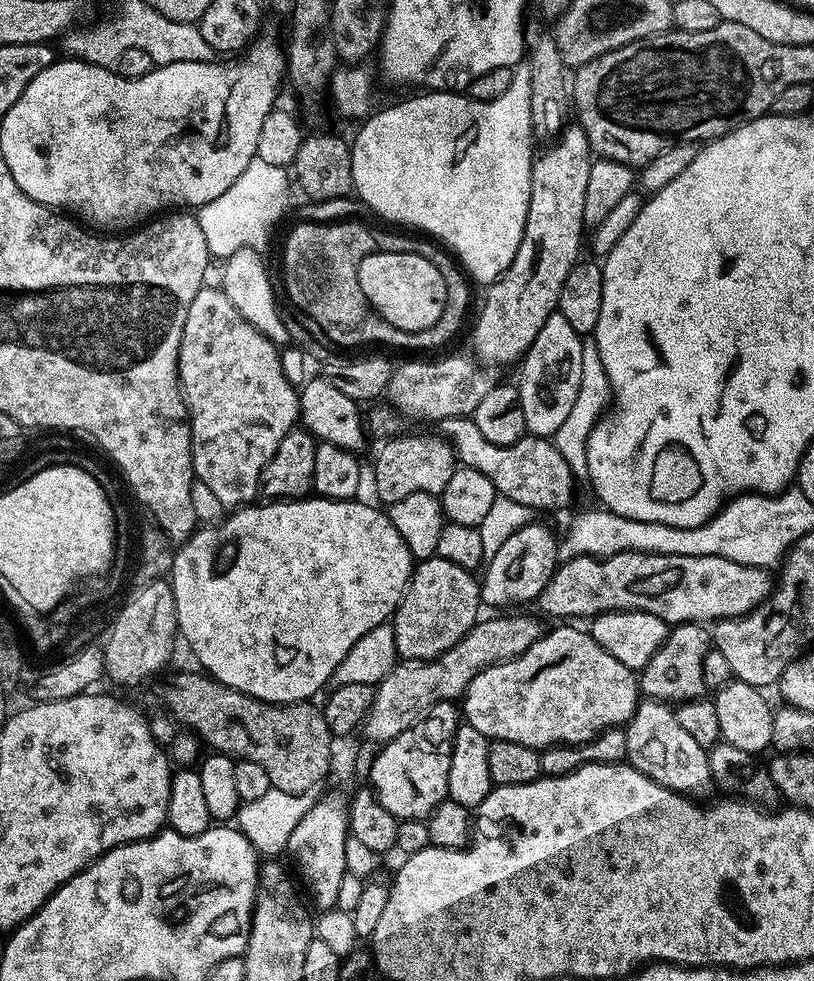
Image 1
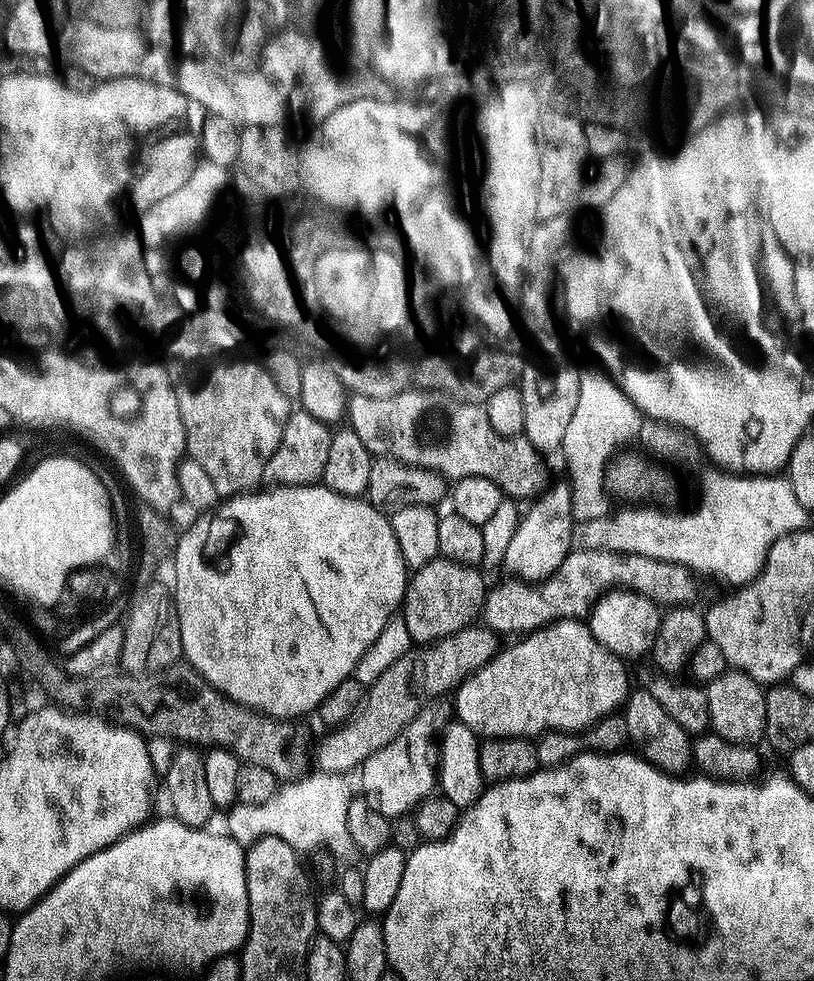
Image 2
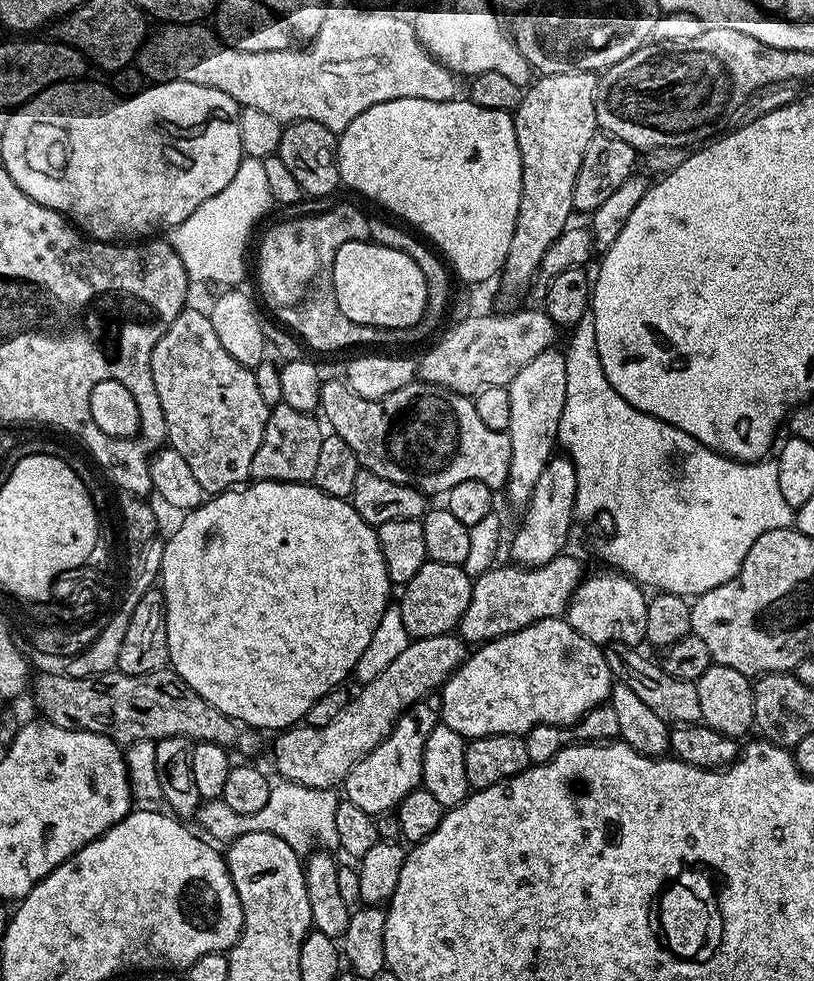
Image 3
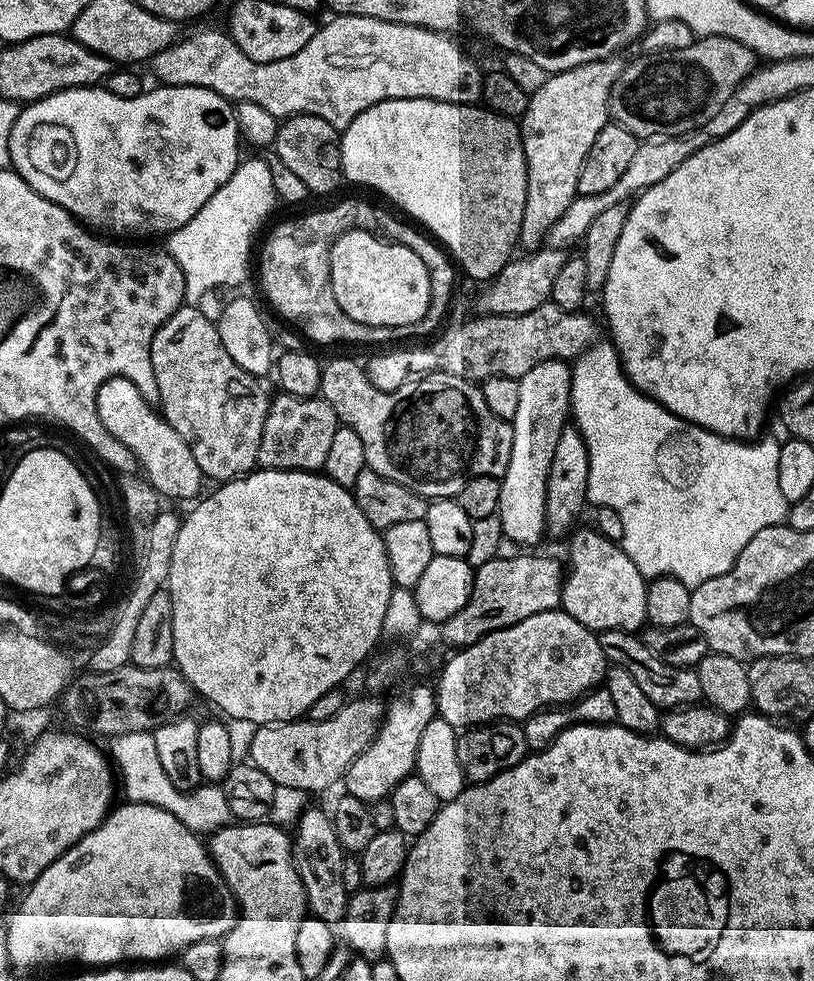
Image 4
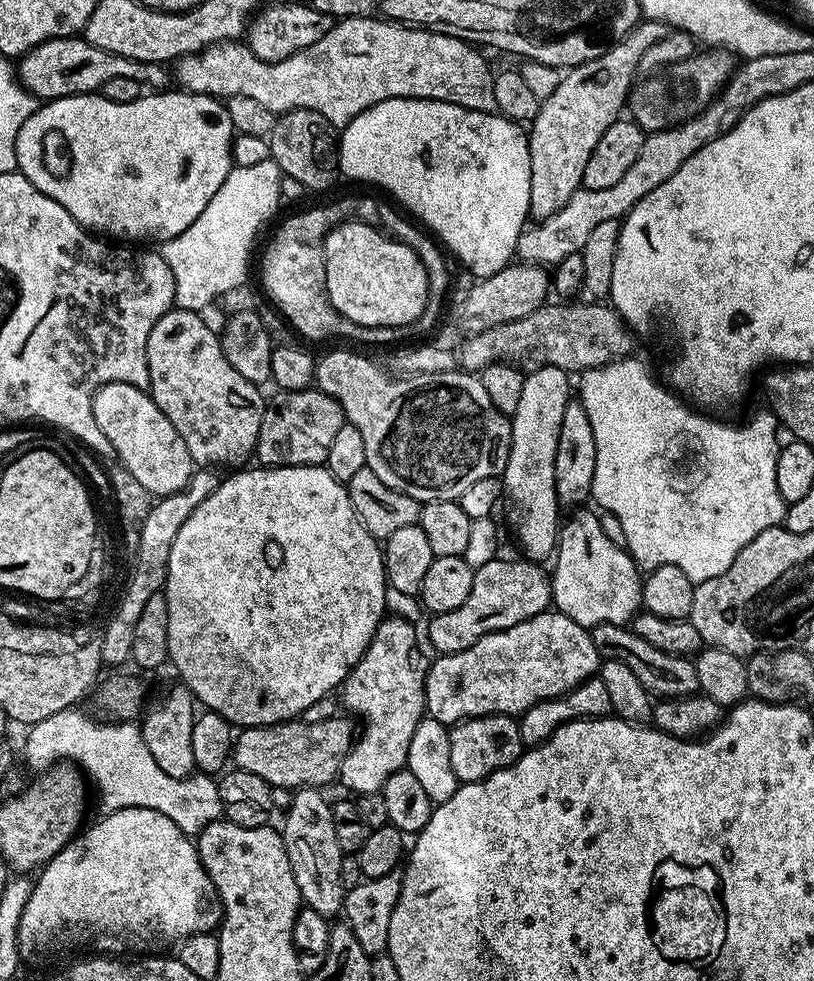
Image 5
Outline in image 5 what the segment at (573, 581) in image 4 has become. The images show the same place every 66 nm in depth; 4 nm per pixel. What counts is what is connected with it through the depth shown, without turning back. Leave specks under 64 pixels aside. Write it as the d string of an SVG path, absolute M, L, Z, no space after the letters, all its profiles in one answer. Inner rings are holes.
M576 510L571 513L568 521L563 521L558 532L558 547L554 553L556 560L556 573L551 573L552 604L555 611L564 612L574 618L579 624L595 626L598 624L623 624L627 625L632 617L641 611L644 598L642 587L642 572L635 560L619 543L612 541L607 536L607 531L602 530L599 518L595 511Z

